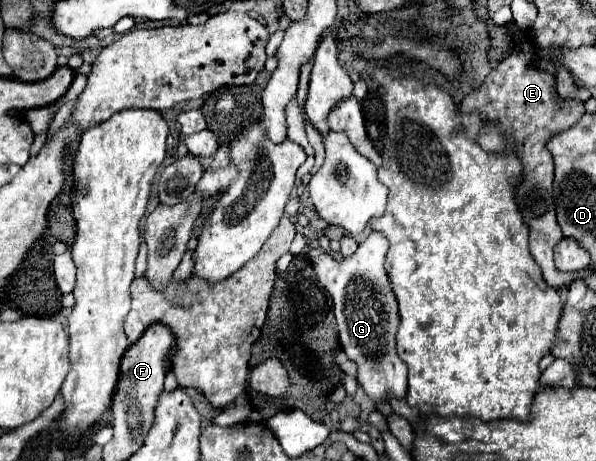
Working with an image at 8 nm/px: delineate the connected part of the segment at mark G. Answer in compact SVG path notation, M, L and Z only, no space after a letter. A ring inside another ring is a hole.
M371 231L351 257L335 259L327 253L311 259L313 269L323 287L333 297L333 311L337 319L339 341L345 355L357 365L357 381L365 393L379 403L381 399L407 397L407 365L397 355L397 329L399 309L397 297L385 271L385 255L389 243L383 233Z

